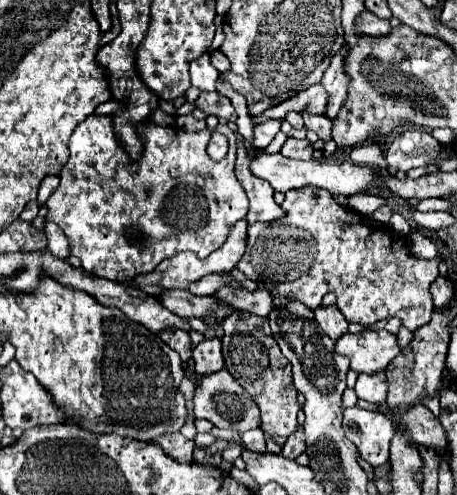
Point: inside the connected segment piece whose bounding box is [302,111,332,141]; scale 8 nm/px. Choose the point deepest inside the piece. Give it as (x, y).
(319, 123)

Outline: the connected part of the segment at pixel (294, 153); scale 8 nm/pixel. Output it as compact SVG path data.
M288 137L286 143L280 149L282 155L292 157L292 159L302 159L308 161L314 157L314 145L308 139L296 139L296 137Z

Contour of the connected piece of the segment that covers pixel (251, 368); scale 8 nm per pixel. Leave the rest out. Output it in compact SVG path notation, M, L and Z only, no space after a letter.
M236 311L236 315L228 315L222 323L222 353L226 361L226 369L236 377L236 381L248 391L250 399L258 405L262 413L262 429L272 437L288 437L298 429L298 399L296 389L292 387L292 365L284 359L280 347L276 347L276 339L272 339L272 331L268 327L268 319L254 315L250 311Z

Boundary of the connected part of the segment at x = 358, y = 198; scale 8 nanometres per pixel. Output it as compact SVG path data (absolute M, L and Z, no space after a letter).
M354 194L348 196L347 201L351 209L363 215L370 215L380 206L387 204L381 196L368 194Z

